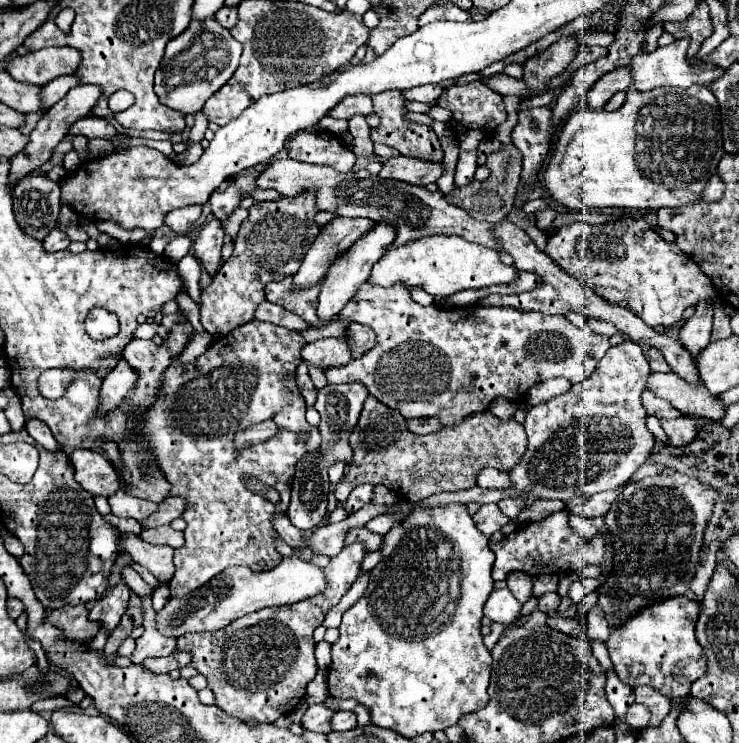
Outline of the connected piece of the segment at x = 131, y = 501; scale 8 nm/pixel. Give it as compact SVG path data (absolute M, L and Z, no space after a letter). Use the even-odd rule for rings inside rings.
M118 490L116 494L112 494L108 498L110 506L112 506L112 514L116 516L128 516L128 518L146 518L148 514L152 514L152 510L156 510L156 504L150 500L142 500L136 496L126 494L124 490Z

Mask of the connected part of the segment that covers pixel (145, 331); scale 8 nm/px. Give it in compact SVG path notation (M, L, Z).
M142 322L138 328L136 328L136 332L134 332L134 336L136 338L154 338L156 336L156 332L158 332L158 324L156 322Z

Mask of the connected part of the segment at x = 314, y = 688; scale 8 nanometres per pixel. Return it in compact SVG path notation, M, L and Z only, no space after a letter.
M319 670L314 679L308 684L305 701L310 706L324 702L329 696L327 671Z

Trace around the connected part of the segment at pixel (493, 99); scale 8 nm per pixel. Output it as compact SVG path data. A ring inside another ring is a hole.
M468 82L462 86L450 86L442 92L442 96L438 98L438 106L448 108L452 112L452 120L450 120L450 130L456 136L458 148L460 148L460 156L458 156L458 166L456 166L456 174L454 174L454 184L466 186L472 182L474 172L478 168L476 162L476 148L480 144L482 138L494 136L496 128L508 118L508 112L504 108L502 96L494 90L490 90L484 82Z

